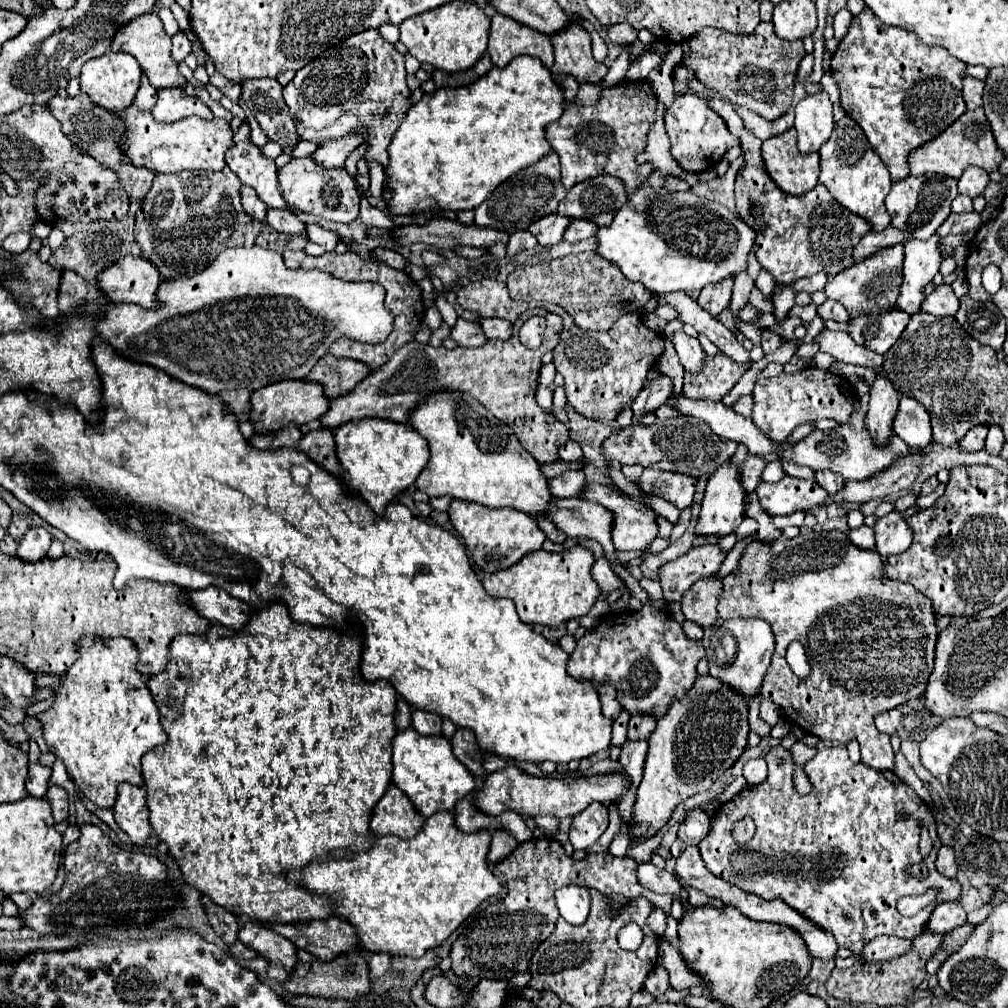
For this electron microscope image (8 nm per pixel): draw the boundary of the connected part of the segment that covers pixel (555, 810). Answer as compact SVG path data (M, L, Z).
M507 765L501 771L489 773L485 787L475 795L475 805L487 815L501 815L503 809L513 809L519 815L535 817L535 815L551 815L551 817L573 817L581 813L593 801L599 801L605 807L617 803L623 793L627 791L627 775L619 773L605 773L593 777L579 777L579 779L553 779L553 777L533 777L521 771L515 765Z

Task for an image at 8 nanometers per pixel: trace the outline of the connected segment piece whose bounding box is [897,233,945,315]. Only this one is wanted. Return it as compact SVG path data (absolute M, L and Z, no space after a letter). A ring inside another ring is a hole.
M931 235L927 241L911 239L905 243L905 267L903 267L903 285L897 305L909 315L921 309L923 287L931 283L939 271L945 253L941 251L941 235Z

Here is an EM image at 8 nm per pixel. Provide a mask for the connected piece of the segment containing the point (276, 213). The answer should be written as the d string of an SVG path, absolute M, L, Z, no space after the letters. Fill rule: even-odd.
M267 209L267 223L287 235L305 235L305 223L287 209Z

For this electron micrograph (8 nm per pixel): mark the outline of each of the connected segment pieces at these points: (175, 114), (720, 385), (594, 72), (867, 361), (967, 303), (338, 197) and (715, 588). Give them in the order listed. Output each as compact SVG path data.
M165 87L165 89L159 89L157 95L159 95L159 99L151 109L151 115L155 121L171 123L171 121L191 117L191 115L197 115L203 119L213 119L211 109L207 105L203 105L199 101L199 97L189 97L183 87L175 87L175 89Z
M723 353L717 357L707 357L707 363L701 375L693 375L685 371L683 391L687 397L707 397L707 399L719 401L727 391L733 389L733 385L741 379L741 375L747 369L749 365L747 367L735 365Z
M573 19L563 31L551 35L555 49L555 63L551 71L555 75L573 75L579 83L599 83L607 65L597 63L591 53L591 35L583 29L581 21Z
M821 329L813 343L819 345L819 351L833 355L835 359L843 363L853 363L853 365L863 365L863 367L881 367L883 355L873 353L871 349L857 345L847 331L831 331L831 329Z
M963 295L959 301L961 307L955 317L963 329L979 343L1001 351L1005 341L1005 317L999 309L991 301L973 301L969 295Z
M309 157L291 159L285 167L279 169L279 187L283 199L303 213L339 223L353 223L359 215L359 193L353 177L349 177L345 169L323 169L317 167Z
M715 573L693 583L681 599L681 611L685 619L697 621L707 627L717 621L717 603L723 595L723 579Z

